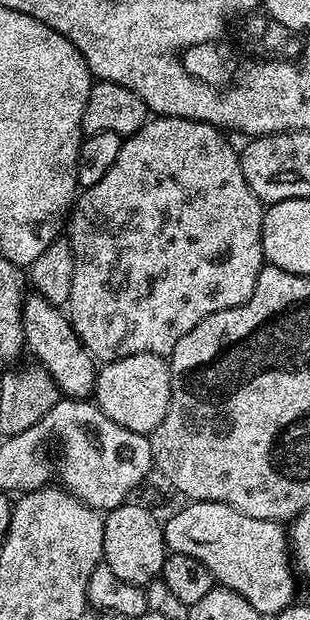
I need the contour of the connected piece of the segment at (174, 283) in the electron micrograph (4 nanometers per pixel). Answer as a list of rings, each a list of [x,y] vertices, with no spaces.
[[[157,116],[146,120],[145,125],[133,136],[124,137],[121,141],[119,158],[95,186],[84,189],[76,197],[67,221],[67,239],[75,258],[75,275],[71,278],[71,298],[67,305],[67,315],[75,334],[81,339],[81,345],[89,351],[89,355],[97,362],[108,362],[127,358],[131,354],[155,354],[166,358],[172,356],[175,342],[183,338],[203,318],[215,314],[219,310],[227,310],[247,302],[255,290],[255,282],[259,278],[266,263],[265,251],[261,249],[261,223],[265,217],[263,202],[247,186],[247,178],[243,178],[241,158],[238,149],[229,145],[226,133],[212,124],[204,124],[198,120],[188,120],[178,116]]]

